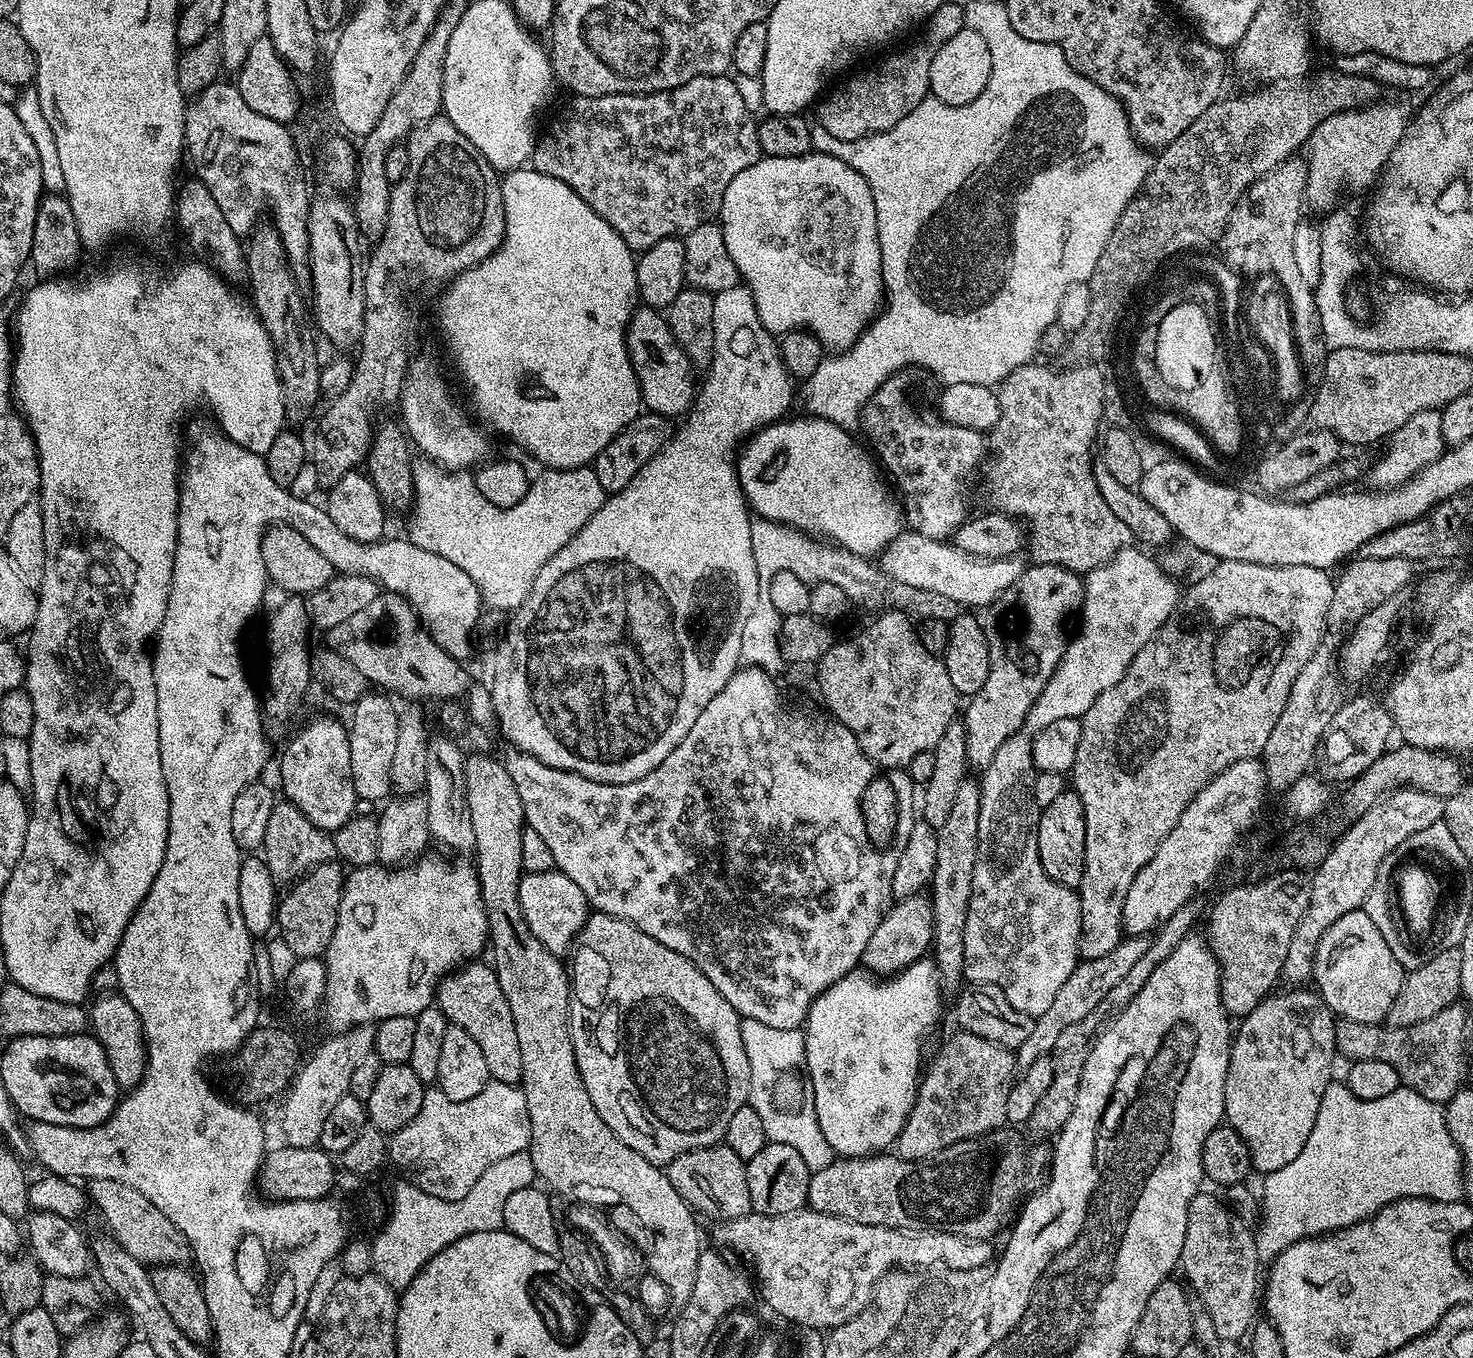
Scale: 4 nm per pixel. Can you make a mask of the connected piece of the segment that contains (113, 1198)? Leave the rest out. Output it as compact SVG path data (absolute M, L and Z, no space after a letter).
M98 1179L89 1183L88 1196L100 1210L109 1233L132 1258L145 1266L184 1264L189 1259L190 1245L186 1237L141 1191L113 1179Z

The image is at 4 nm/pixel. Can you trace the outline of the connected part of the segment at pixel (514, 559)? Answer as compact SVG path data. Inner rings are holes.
M427 458L413 459L412 521L408 524L407 539L423 550L440 554L464 570L474 580L481 601L487 607L489 604L492 608L501 608L505 614L511 613L530 594L530 586L534 586L534 578L538 578L540 567L554 558L554 554L558 554L558 550L562 550L562 546L566 546L566 542L570 542L570 538L574 538L574 534L578 534L578 530L590 522L590 518L604 505L606 499L606 493L591 467L554 468L541 473L540 477L536 476L531 481L522 502L509 508L499 508L487 500L480 500L471 471L441 468Z

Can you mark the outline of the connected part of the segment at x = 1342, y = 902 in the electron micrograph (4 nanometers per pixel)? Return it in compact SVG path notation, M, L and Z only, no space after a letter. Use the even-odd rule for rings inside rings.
M1407 787L1387 793L1380 803L1347 825L1348 832L1342 833L1340 841L1329 847L1322 863L1315 865L1311 873L1310 902L1290 938L1290 950L1286 950L1282 976L1285 981L1289 980L1289 985L1300 986L1312 980L1312 955L1322 934L1330 930L1330 926L1334 926L1342 914L1363 908L1364 899L1374 886L1378 866L1382 866L1384 859L1399 844L1406 842L1406 838L1418 834L1418 830L1441 823L1443 818L1444 800L1441 797Z

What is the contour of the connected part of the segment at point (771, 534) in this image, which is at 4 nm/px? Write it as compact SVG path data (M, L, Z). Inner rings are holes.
M759 518L752 520L750 526L750 546L754 550L754 566L758 566L758 578L761 585L767 586L771 579L774 578L779 571L790 571L796 574L798 578L805 581L808 586L813 584L833 584L838 586L838 590L842 590L848 595L849 601L860 604L884 604L880 606L895 606L900 610L907 610L909 613L915 614L920 618L936 618L944 619L949 622L957 620L960 616L965 615L966 608L963 604L959 604L951 598L946 598L943 594L932 592L924 592L921 589L914 589L901 586L893 586L888 576L881 571L879 567L867 559L861 558L847 552L845 548L839 547L831 542L821 542L819 539L813 538L798 528L790 528L787 524L776 524L772 520L761 520Z

